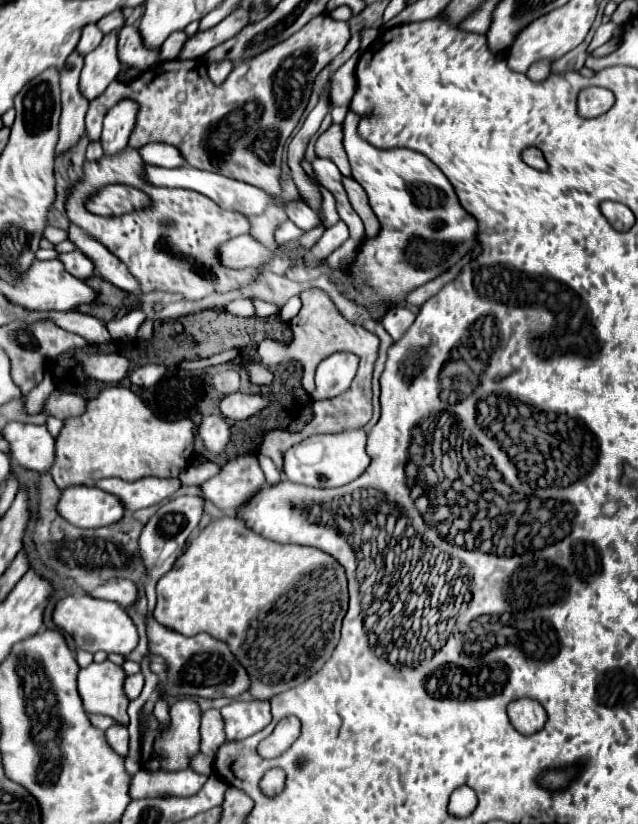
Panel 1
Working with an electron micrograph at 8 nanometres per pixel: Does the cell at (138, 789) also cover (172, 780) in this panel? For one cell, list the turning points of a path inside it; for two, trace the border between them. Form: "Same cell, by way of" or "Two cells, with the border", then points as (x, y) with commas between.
Same cell, by way of (155, 785)

